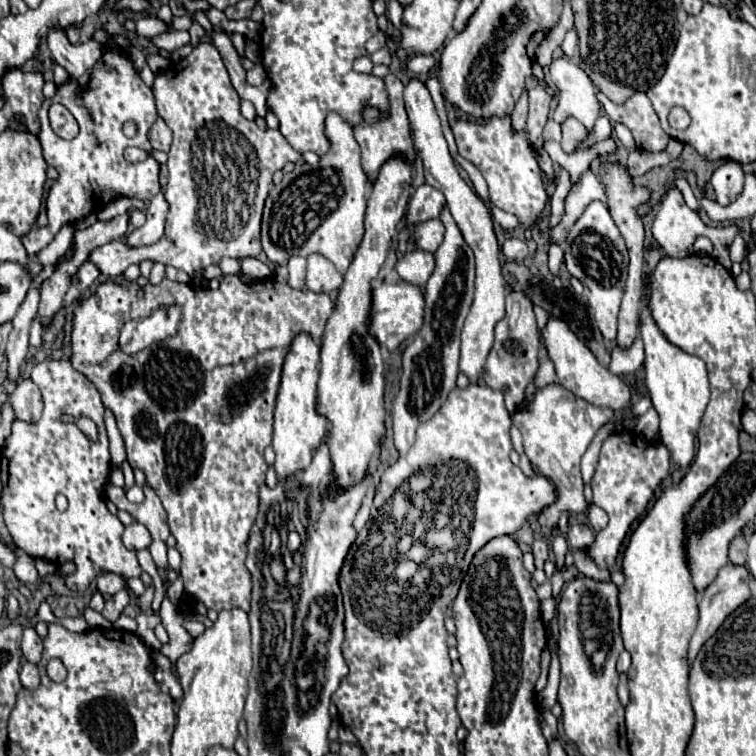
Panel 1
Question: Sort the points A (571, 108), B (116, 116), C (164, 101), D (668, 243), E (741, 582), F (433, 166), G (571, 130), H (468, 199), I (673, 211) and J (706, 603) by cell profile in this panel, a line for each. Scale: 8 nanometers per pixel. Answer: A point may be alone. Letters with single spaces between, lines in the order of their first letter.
A
B
C
D I
E J
F H
G

